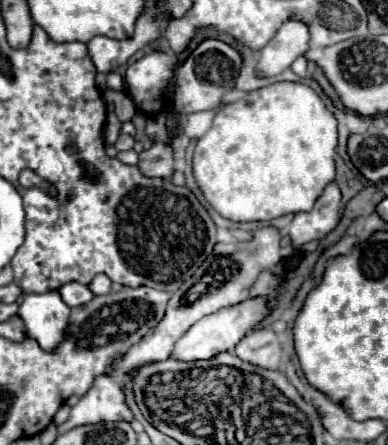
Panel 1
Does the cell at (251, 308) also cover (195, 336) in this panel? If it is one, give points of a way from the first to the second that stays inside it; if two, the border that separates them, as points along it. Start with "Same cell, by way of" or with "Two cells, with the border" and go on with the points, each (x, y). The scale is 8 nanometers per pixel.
Same cell, by way of (219, 327)

